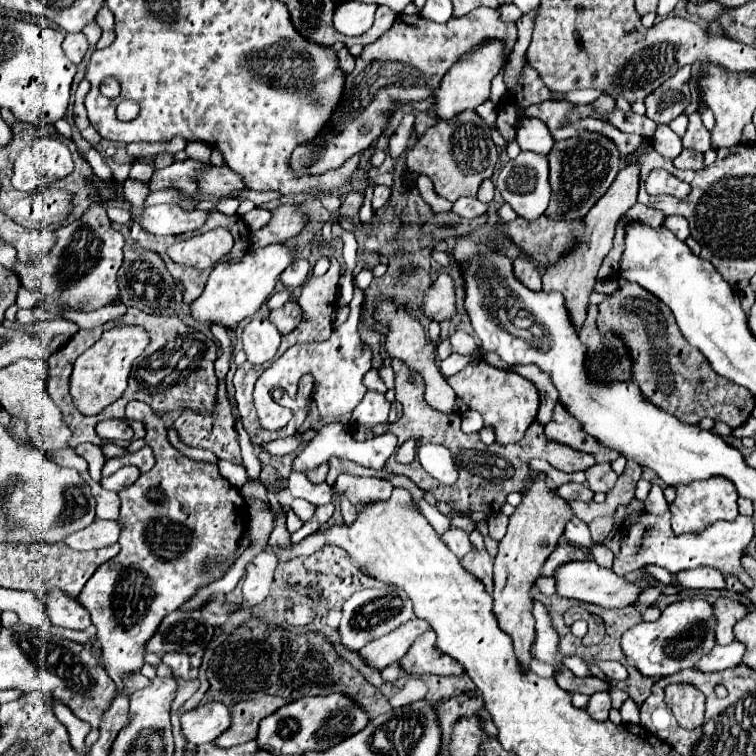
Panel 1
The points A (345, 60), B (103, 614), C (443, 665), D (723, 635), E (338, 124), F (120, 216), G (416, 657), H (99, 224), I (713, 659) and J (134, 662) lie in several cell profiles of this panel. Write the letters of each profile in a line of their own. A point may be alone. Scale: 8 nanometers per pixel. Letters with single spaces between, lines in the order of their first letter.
A
B J
C G
D
E
F
H
I

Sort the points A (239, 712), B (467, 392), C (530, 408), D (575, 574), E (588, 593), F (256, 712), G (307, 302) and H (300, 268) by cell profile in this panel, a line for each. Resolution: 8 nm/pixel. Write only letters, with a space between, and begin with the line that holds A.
A F
B C
D E
G
H

